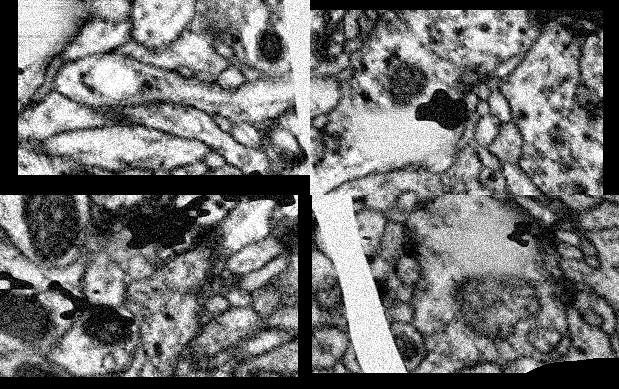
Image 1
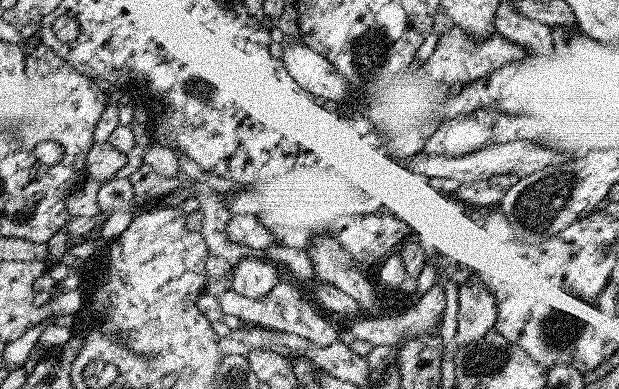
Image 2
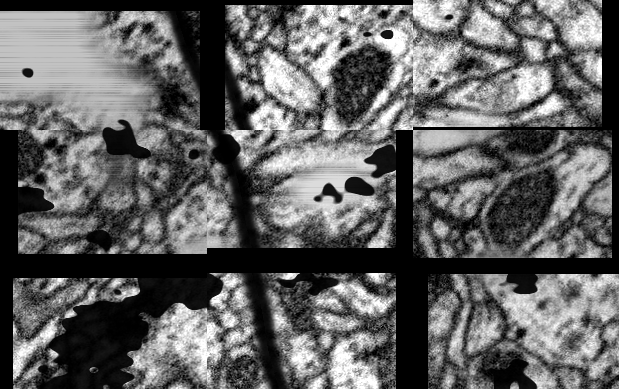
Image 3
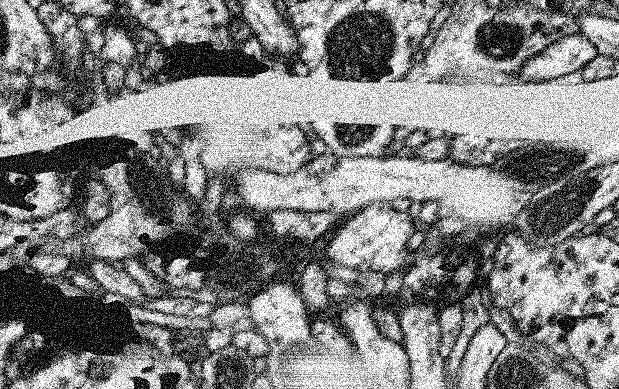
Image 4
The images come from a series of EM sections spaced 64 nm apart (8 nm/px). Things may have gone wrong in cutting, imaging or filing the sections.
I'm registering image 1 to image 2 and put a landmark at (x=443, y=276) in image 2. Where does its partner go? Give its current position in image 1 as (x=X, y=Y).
(x=129, y=255)

